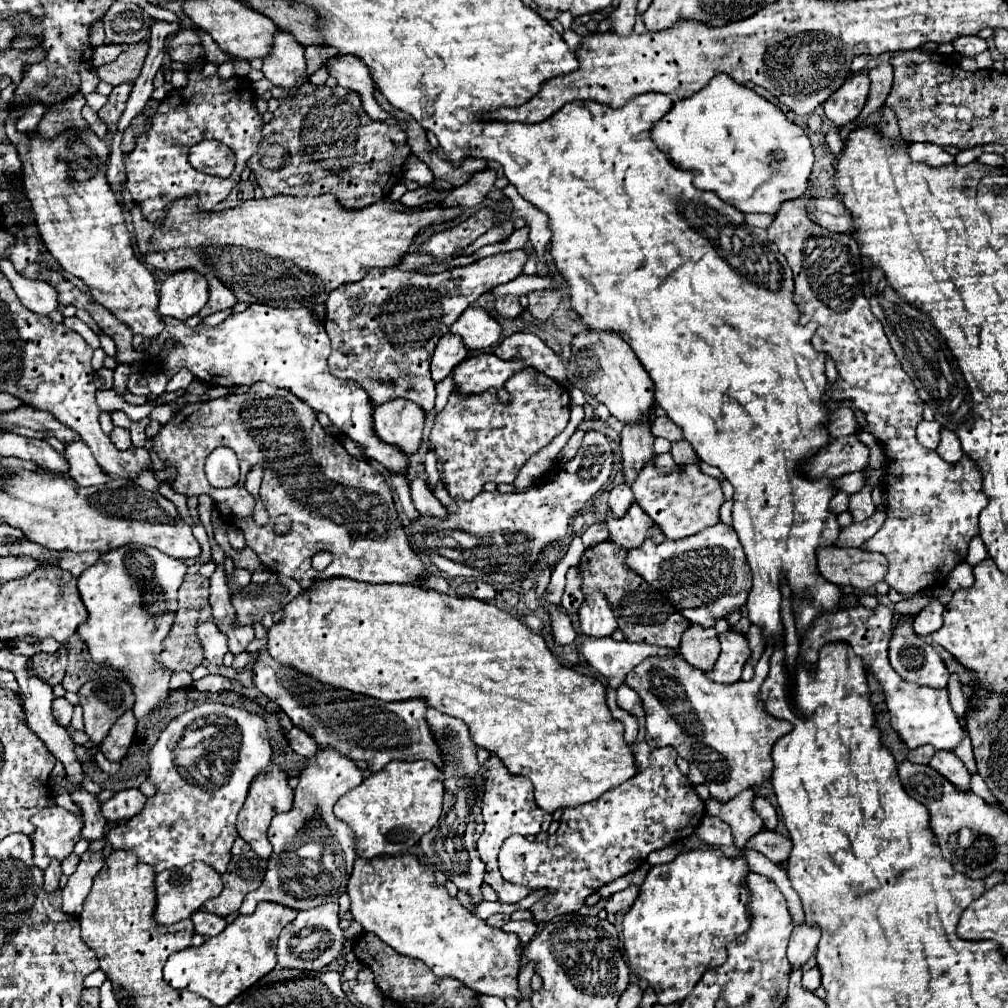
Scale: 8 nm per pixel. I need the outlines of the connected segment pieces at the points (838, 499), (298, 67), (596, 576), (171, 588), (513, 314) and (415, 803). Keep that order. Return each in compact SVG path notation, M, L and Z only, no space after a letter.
M838 491L834 497L832 497L832 511L834 513L842 513L842 511L848 511L848 499L850 495L844 493L844 491Z
M278 31L272 53L264 59L262 73L276 87L288 91L288 97L296 95L296 91L308 83L304 47L296 43L296 39L292 39L292 35L286 31Z
M612 541L598 543L596 547L586 549L580 561L580 571L582 571L582 591L588 595L592 591L602 591L618 619L618 627L622 629L626 641L636 641L636 643L648 643L648 645L660 645L660 647L670 647L678 649L680 637L690 625L688 619L684 619L654 587L650 587L640 575L628 571L624 567L624 557L626 551L616 547Z
M124 545L102 555L102 559L78 577L78 589L88 609L88 619L78 627L76 635L86 643L94 663L108 663L124 673L130 683L136 703L134 717L152 715L170 697L172 671L166 669L158 653L176 617L176 597L186 565L172 559L154 547Z
M506 295L506 297L498 297L494 301L494 309L504 317L504 319L516 319L522 313L522 305L518 301L516 295Z
M390 761L382 771L372 773L358 787L348 791L336 805L334 815L344 821L356 839L356 853L362 859L400 855L428 833L442 811L442 773L430 761Z

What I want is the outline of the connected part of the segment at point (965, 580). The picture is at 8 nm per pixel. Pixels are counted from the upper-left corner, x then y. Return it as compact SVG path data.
M964 561L964 563L958 563L958 565L950 571L948 579L944 581L944 587L950 589L950 591L956 591L956 589L960 589L960 587L970 587L972 583L974 583L972 565L968 565L968 563Z

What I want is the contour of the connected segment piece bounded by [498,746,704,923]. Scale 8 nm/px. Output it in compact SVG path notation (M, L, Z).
M664 746L662 749L648 747L648 751L634 751L634 757L636 757L636 765L640 769L636 776L608 790L596 801L564 809L558 831L548 835L544 841L540 841L540 843L528 841L522 835L512 835L504 841L500 855L498 855L502 877L512 883L526 885L532 891L542 889L542 887L548 889L546 901L538 901L530 909L536 923L546 923L560 913L578 911L590 893L598 891L602 885L606 885L614 879L638 869L638 865L642 865L646 861L648 853L664 849L674 843L680 843L682 839L690 837L696 831L696 827L700 825L700 819L704 819L704 801L700 797L690 797L692 785L676 767L678 755L673 747Z

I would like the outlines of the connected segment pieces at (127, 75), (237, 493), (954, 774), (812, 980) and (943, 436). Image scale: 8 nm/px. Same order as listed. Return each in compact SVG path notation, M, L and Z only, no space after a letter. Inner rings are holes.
M138 43L128 47L128 51L120 53L112 63L108 65L100 65L96 69L96 75L110 83L110 85L120 85L120 83L136 83L140 69L144 65L148 53L148 43Z
M254 383L242 395L226 395L212 401L198 401L186 403L182 411L174 415L172 421L162 425L152 441L152 451L162 459L164 469L174 467L176 479L172 481L172 489L184 495L202 493L214 499L214 505L226 523L238 523L238 529L246 537L246 545L260 557L260 561L274 573L284 577L292 577L300 583L300 587L310 587L314 579L328 579L328 577L348 577L366 583L418 583L426 577L426 567L412 551L404 527L398 519L390 487L382 473L374 469L366 459L352 457L346 453L342 443L338 443L332 435L328 435L316 419L316 413L308 403L298 399L296 395L276 389L266 383ZM220 445L234 449L240 459L240 481L226 489L216 489L208 485L202 465L208 453ZM254 465L262 465L264 479L260 485L260 499L264 501L270 523L264 527L254 525L252 521L252 505L254 497L246 491L244 481L248 471ZM280 515L288 515L292 519L292 527L288 533L276 533L274 523ZM318 551L330 551L334 555L332 563L324 571L316 571L310 565L310 559Z
M936 751L930 759L930 765L958 789L970 789L970 773L964 763L954 755L954 751Z
M818 967L808 969L802 979L804 979L804 987L806 987L808 991L816 991L816 989L820 987L820 969L818 969Z
M942 427L942 431L940 431L940 445L938 445L938 455L942 457L942 459L946 459L948 463L956 463L962 455L964 455L964 451L962 451L962 447L960 447L960 439L956 439L956 435L952 433L952 431L948 431L948 429L944 429Z

